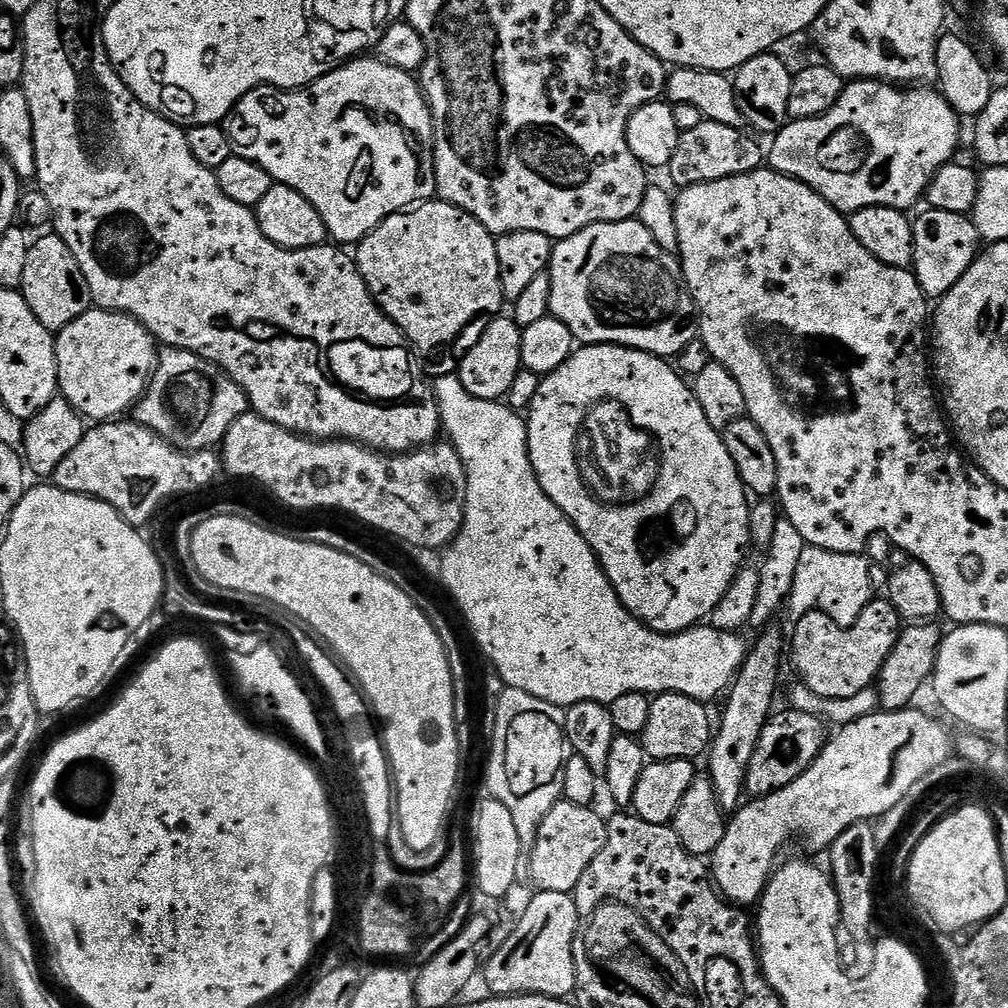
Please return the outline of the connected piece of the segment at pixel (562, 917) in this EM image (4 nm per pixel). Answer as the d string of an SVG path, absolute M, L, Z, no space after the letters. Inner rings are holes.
M537 891L536 897L524 908L516 929L500 944L496 953L487 957L482 971L493 996L554 996L568 998L575 993L574 940L580 919L575 895L566 892Z

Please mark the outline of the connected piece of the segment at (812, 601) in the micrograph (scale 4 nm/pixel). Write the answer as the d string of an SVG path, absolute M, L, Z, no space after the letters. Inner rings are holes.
M805 545L798 566L790 596L790 618L797 619L806 612L820 610L830 616L841 627L852 627L859 619L864 606L874 598L869 561L860 554L838 554L820 547Z

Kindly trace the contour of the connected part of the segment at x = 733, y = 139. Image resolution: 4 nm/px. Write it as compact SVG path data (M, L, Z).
M703 120L694 126L694 130L681 132L678 146L674 150L674 158L670 158L666 175L676 183L677 189L689 188L702 182L718 182L722 178L730 178L738 174L755 172L766 160L766 152L760 149L755 135L744 128L722 126L722 122Z

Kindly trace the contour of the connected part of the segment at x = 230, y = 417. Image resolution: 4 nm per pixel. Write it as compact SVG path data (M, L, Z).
M164 346L159 349L156 366L152 369L152 379L144 389L144 395L134 405L134 419L137 424L146 426L184 452L202 452L215 449L223 441L226 430L230 430L230 426L234 426L234 422L242 418L242 414L249 411L249 408L244 389L225 372L221 372L217 364L193 352Z

